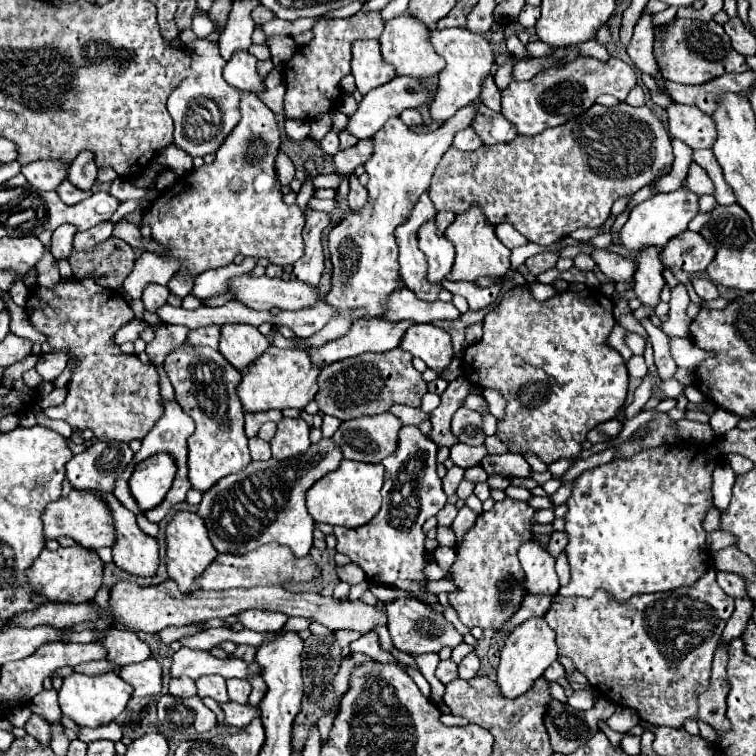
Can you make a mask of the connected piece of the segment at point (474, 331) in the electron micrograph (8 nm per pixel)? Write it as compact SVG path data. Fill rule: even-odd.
M473 323L473 325L469 325L469 327L465 329L465 341L467 341L467 345L469 345L469 343L477 343L477 341L481 339L481 335L483 335L483 323Z

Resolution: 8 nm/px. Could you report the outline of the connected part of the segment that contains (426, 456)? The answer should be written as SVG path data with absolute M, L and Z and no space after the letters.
M401 427L395 453L387 455L381 463L385 467L385 485L383 485L383 507L381 511L365 525L357 529L333 527L337 537L337 551L345 553L351 563L361 567L371 583L393 585L409 591L423 591L421 581L423 565L427 559L425 553L425 533L421 525L439 513L445 507L447 495L441 487L435 461L437 445L427 439L417 427Z

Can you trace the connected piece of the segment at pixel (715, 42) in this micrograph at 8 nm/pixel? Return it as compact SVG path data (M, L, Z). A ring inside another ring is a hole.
M675 19L667 23L655 39L653 55L661 65L661 75L681 85L701 85L723 73L743 73L749 69L745 57L731 47L727 33L715 21L701 23L691 19Z

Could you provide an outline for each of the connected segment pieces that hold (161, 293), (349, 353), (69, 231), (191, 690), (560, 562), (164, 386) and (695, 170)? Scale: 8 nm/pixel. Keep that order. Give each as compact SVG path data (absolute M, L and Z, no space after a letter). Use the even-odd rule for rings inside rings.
M149 283L141 295L145 309L149 309L151 313L155 313L157 307L163 307L167 303L167 297L169 297L169 289L159 283Z
M359 319L343 337L327 341L321 347L307 347L305 351L315 367L331 365L363 353L383 353L399 345L407 327L411 327L409 321L385 323L383 319Z
M61 225L53 231L53 243L51 243L51 253L55 259L67 259L73 251L73 227Z
M171 679L169 683L169 695L171 697L177 697L177 699L187 699L197 695L197 687L195 687L195 681L193 679Z
M559 553L555 569L557 569L557 575L559 575L559 583L567 585L569 583L569 561L567 561L567 557L563 553Z
M159 365L156 366L156 368L160 376L161 396L168 401L175 400L175 392L173 386L170 383L170 380L163 369L163 366Z
M695 161L689 167L689 175L685 179L685 189L695 195L705 195L705 193L713 195L713 183L711 183L709 175Z

